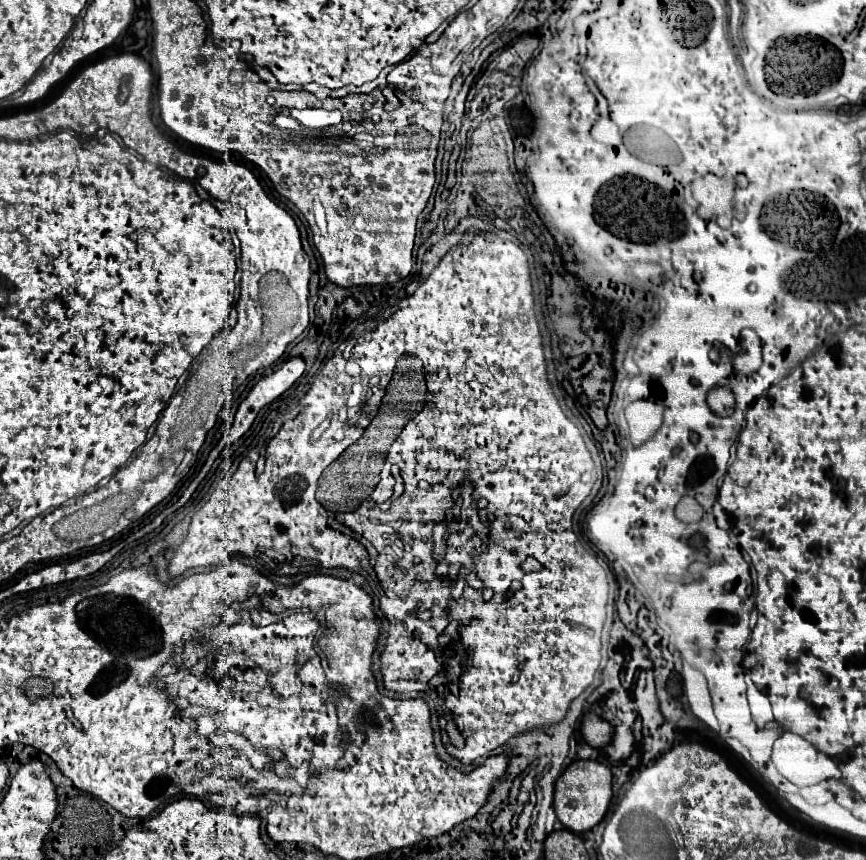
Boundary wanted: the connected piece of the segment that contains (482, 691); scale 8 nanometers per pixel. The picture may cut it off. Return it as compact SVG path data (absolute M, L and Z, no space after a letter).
M512 529L515 531L515 543L511 543L511 549L515 555L521 560L531 555L542 564L543 568L539 572L525 574L521 580L521 589L509 595L508 599L501 595L493 597L492 589L485 588L483 598L487 603L481 599L467 601L469 602L467 609L463 609L457 615L461 617L459 635L463 645L467 647L469 657L469 665L463 667L463 673L459 677L461 695L456 698L445 687L435 689L435 692L444 698L446 707L451 709L451 719L461 731L467 747L465 751L449 751L449 753L465 765L471 765L477 757L491 753L493 749L501 747L515 735L535 729L549 729L551 725L557 725L565 717L575 697L579 697L595 679L600 679L601 682L604 669L601 667L602 652L608 652L609 631L616 613L615 598L618 584L613 570L605 559L593 552L587 553L579 545L577 537L571 533L561 533L559 541L547 543L541 536L537 536L539 534L520 533Z

